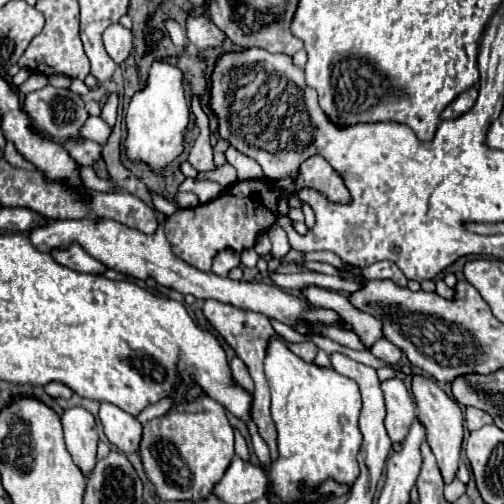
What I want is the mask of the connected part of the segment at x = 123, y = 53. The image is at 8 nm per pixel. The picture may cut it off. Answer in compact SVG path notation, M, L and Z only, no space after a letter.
M119 23L107 27L105 33L103 33L105 51L107 51L107 55L109 55L117 65L123 63L123 61L129 57L129 53L131 53L131 41L133 41L131 31L125 29L125 27L121 27Z

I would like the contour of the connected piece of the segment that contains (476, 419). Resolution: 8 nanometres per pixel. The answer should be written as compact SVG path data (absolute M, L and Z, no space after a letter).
M467 407L467 415L465 415L465 419L467 419L467 429L469 429L469 431L493 423L493 419L491 419L485 411L475 409L475 407Z

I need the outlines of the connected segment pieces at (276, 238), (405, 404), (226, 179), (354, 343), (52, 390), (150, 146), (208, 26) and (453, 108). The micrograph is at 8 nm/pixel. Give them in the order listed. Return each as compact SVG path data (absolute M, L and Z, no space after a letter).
M277 223L269 229L269 237L271 237L271 243L273 243L273 249L271 249L273 259L269 261L269 273L275 273L275 269L279 267L279 259L291 249L291 245L289 245L289 241L287 241L285 231L283 231Z
M399 377L387 379L381 383L385 393L385 427L391 441L403 441L415 421L415 405L411 393L407 395L407 387Z
M225 163L225 165L221 165L221 167L211 169L211 171L201 171L201 173L197 173L195 181L215 181L215 183L219 183L221 187L229 187L229 185L233 185L233 183L237 181L237 171L235 171L233 165Z
M317 325L315 329L321 331L323 335L327 335L329 339L333 339L333 341L337 341L337 343L349 347L349 349L355 349L355 351L363 351L363 349L365 349L365 347L359 343L359 337L357 337L353 331L345 331L345 329L339 329L339 327L321 327L321 325Z
M47 383L45 385L45 391L51 395L51 397L55 397L55 399L69 399L71 395L73 395L73 391L67 387L67 385L63 385L63 383Z
M153 63L147 87L133 95L127 109L129 137L123 141L131 161L145 161L157 173L183 151L183 135L189 125L189 101L185 95L185 75L169 63Z
M195 7L199 13L197 17L187 19L187 39L193 47L207 47L207 45L221 45L225 39L225 33L219 31L209 17L203 15L201 7Z
M475 87L463 91L459 97L455 97L455 99L443 109L441 119L457 119L459 115L463 115L465 111L469 111L469 109L475 105L475 99L477 99L477 89L475 89Z

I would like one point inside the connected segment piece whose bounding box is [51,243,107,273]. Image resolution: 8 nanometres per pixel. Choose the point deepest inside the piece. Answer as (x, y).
(74, 257)

